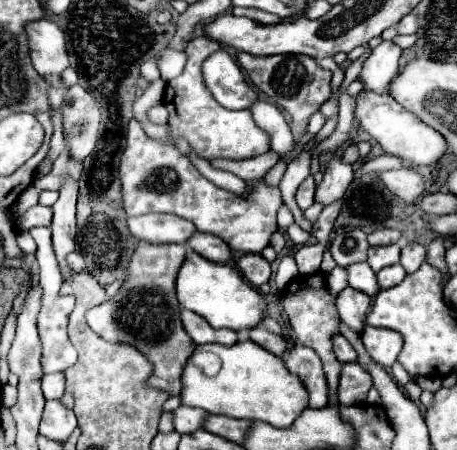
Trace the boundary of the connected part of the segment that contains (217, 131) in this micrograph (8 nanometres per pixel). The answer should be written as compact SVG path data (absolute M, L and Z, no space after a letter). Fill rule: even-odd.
M194 38L188 42L184 52L188 54L188 62L184 72L166 84L164 92L164 106L170 110L170 136L184 138L190 148L206 160L214 158L228 158L228 160L242 160L264 154L270 150L270 140L264 130L260 130L250 114L250 110L226 110L222 108L210 90L206 90L202 78L202 62L218 52L222 44L208 40L208 38ZM220 112L220 114L218 114ZM242 148L242 150L240 150Z

